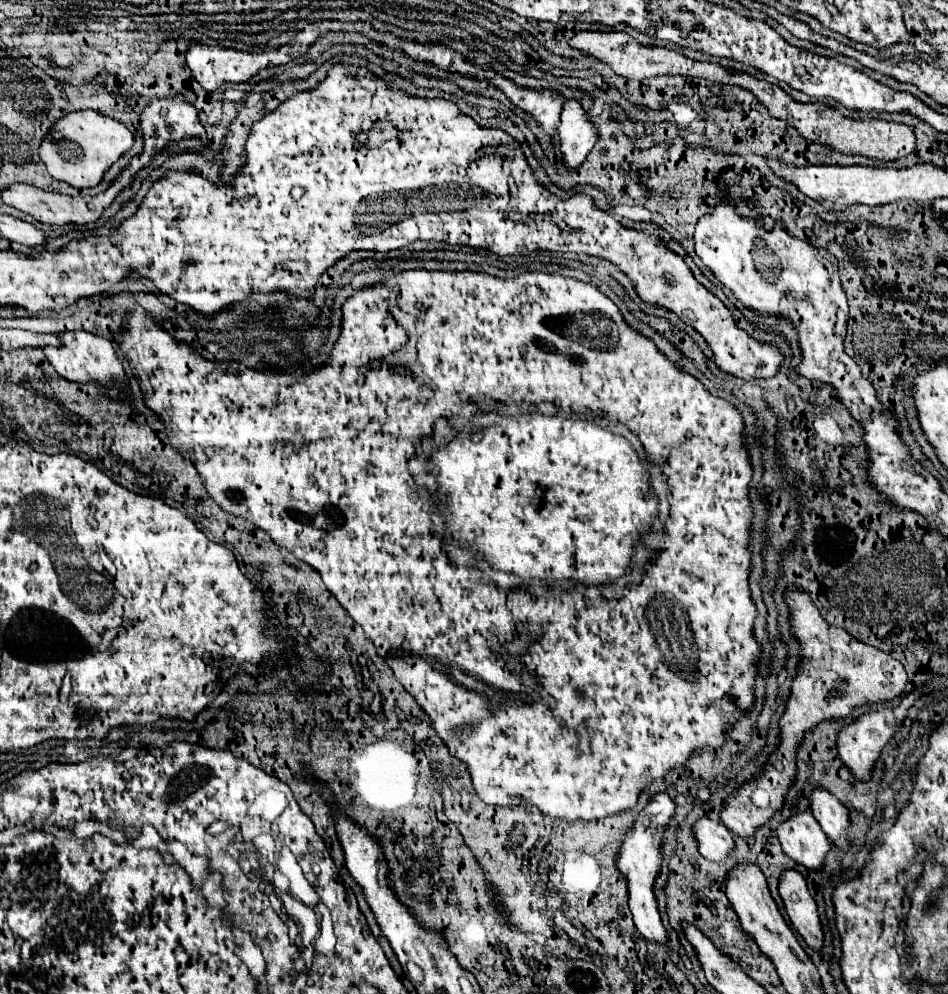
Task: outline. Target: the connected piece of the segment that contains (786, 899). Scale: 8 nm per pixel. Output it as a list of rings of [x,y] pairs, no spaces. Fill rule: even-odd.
[[[785,869],[779,875],[779,895],[797,933],[805,939],[809,947],[819,951],[823,945],[823,931],[817,905],[807,891],[805,877],[797,869]]]

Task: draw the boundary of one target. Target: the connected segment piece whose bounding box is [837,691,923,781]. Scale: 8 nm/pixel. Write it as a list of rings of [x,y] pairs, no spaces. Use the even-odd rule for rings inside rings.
[[[913,691],[909,695],[901,697],[901,703],[891,709],[891,715],[883,715],[881,711],[867,711],[855,719],[851,719],[849,723],[845,723],[839,733],[837,733],[837,753],[839,757],[845,761],[845,765],[851,769],[851,773],[857,777],[857,781],[869,781],[875,759],[879,757],[881,749],[889,743],[889,739],[893,737],[895,729],[901,725],[901,721],[907,715],[907,709],[915,703],[915,699],[921,695],[923,691]]]

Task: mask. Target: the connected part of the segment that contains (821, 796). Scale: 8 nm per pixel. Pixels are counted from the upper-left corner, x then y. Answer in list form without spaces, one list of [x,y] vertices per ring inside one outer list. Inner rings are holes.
[[[823,787],[811,789],[809,805],[811,805],[813,817],[817,819],[817,823],[825,831],[825,835],[837,847],[847,849],[849,847],[849,841],[847,841],[849,811],[847,811],[847,807],[837,797],[833,797],[827,789],[823,789]]]

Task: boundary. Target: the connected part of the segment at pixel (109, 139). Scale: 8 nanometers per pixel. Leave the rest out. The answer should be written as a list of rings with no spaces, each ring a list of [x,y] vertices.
[[[75,111],[65,115],[49,133],[49,139],[41,143],[41,161],[45,163],[51,177],[69,183],[77,189],[95,187],[109,167],[125,153],[131,151],[135,135],[121,121],[95,113],[95,111]]]

